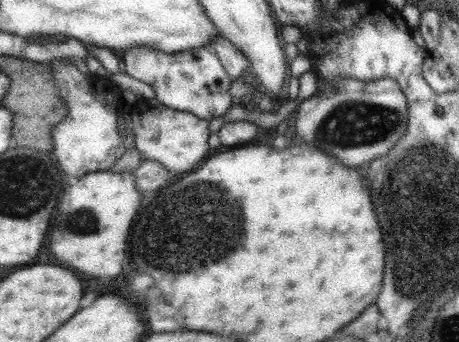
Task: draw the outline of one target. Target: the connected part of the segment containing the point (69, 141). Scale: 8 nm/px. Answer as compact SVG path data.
M68 58L56 59L52 61L52 74L56 80L56 88L60 98L68 108L68 115L52 130L54 140L54 157L58 168L62 174L82 178L97 171L108 171L126 151L122 144L122 134L118 132L118 112L123 108L120 91L110 78L100 76L85 75Z

